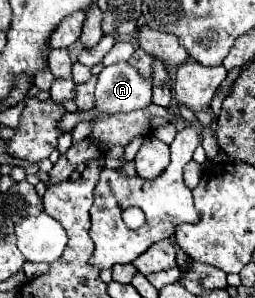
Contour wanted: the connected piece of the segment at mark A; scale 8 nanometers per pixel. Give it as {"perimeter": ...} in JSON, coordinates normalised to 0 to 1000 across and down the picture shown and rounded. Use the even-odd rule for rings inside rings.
{"perimeter":[[[455,211],[431,225],[408,225],[408,238],[384,252],[384,285],[376,285],[376,352],[361,372],[333,379],[259,376],[231,406],[231,430],[251,440],[282,440],[290,426],[322,406],[392,399],[400,386],[447,386],[447,379],[494,379],[525,366],[557,366],[596,339],[596,285],[588,272],[557,265],[533,232],[518,232],[502,211]]]}

